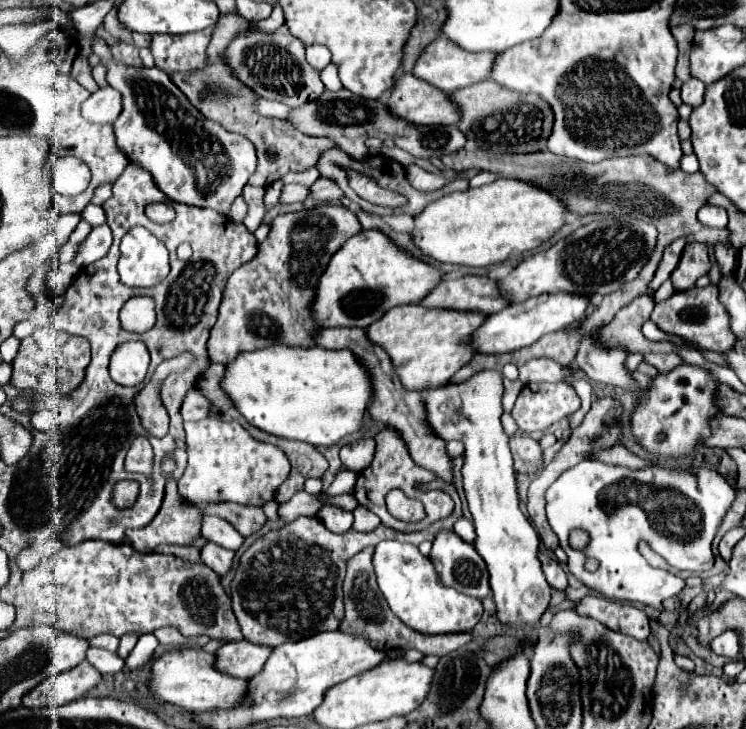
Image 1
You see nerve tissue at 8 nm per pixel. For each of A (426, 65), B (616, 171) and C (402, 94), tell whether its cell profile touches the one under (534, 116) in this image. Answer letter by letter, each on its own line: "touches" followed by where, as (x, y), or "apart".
A: touches (469, 84)
B: touches (514, 153)
C: touches (457, 108)

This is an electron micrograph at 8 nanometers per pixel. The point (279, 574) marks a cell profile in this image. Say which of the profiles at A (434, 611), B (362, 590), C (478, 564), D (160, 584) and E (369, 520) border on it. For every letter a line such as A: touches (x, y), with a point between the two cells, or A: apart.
A: touches (397, 540)
B: touches (344, 579)
C: touches (441, 530)
D: touches (235, 616)
E: touches (365, 531)

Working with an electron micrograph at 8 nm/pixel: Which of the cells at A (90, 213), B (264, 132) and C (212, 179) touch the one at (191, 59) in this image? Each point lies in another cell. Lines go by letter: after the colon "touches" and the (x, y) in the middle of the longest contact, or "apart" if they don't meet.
A: apart
B: touches (205, 60)
C: touches (162, 70)

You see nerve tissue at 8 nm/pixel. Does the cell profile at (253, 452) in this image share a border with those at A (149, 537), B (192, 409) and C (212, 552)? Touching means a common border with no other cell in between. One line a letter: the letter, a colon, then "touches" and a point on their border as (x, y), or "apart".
A: touches (184, 497)
B: touches (198, 420)
C: apart

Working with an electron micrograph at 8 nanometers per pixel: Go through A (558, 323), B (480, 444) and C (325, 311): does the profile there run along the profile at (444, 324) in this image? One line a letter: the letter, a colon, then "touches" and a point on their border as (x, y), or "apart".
A: touches (474, 333)
B: touches (435, 386)
C: touches (390, 309)

